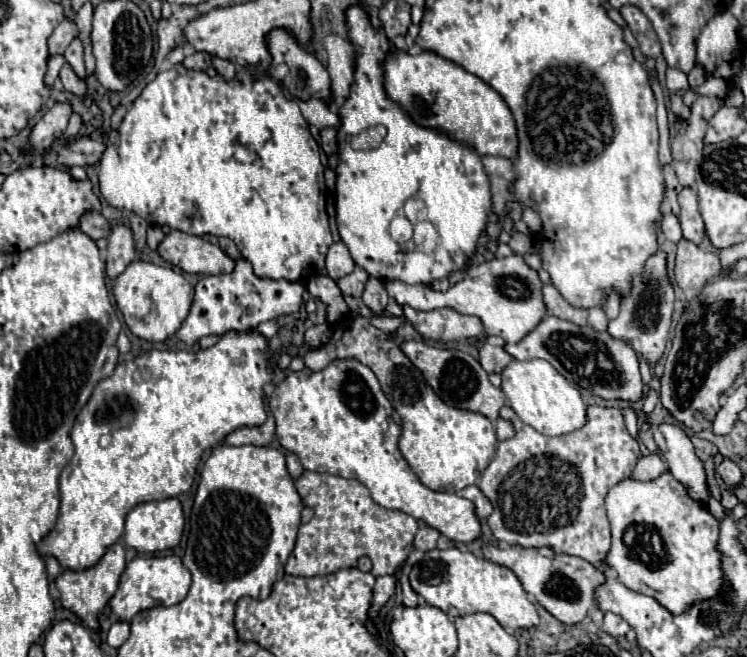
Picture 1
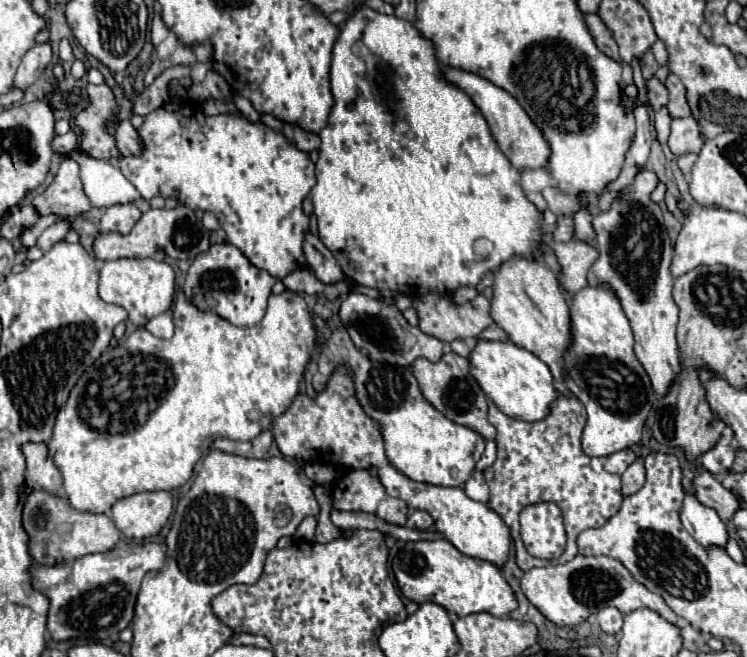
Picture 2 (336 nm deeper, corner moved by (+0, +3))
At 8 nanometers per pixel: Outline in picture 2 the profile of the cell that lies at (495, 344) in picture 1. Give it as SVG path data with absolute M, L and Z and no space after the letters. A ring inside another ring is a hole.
M490 325L488 329L484 329L480 333L480 339L494 339L494 341L508 341L508 335L498 327L498 325Z

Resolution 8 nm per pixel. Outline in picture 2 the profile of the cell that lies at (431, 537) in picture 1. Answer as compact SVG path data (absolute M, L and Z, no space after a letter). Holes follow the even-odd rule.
M416 509L416 511L412 511L412 513L410 513L410 517L408 517L408 521L406 521L406 527L426 531L426 529L430 529L430 527L432 527L432 523L434 523L434 521L432 521L432 517L430 517L426 511Z

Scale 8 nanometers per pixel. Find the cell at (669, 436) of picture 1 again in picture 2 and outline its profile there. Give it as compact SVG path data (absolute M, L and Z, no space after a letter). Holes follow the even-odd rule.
M686 493L684 497L684 507L680 513L684 529L704 547L726 547L728 541L728 531L724 521L718 517L718 513L710 507L704 507L698 503L694 493Z

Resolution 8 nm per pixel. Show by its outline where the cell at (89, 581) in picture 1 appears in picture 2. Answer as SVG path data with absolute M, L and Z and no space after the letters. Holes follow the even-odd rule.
M26 489L20 491L22 501L22 527L26 529L30 541L30 555L36 563L42 565L54 565L62 559L78 559L94 551L110 551L118 539L120 531L116 529L114 521L108 515L102 513L84 513L76 511L66 497L50 495L42 489L32 489L26 493Z

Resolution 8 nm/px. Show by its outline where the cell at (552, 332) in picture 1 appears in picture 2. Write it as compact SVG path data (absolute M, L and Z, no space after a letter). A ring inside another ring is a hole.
M603 286L580 289L572 299L570 317L572 317L572 345L566 353L566 387L584 403L588 413L588 421L582 433L582 451L588 457L604 457L628 449L632 445L638 445L652 403L656 401L656 393L650 385L644 367L634 355L634 335L616 293Z

